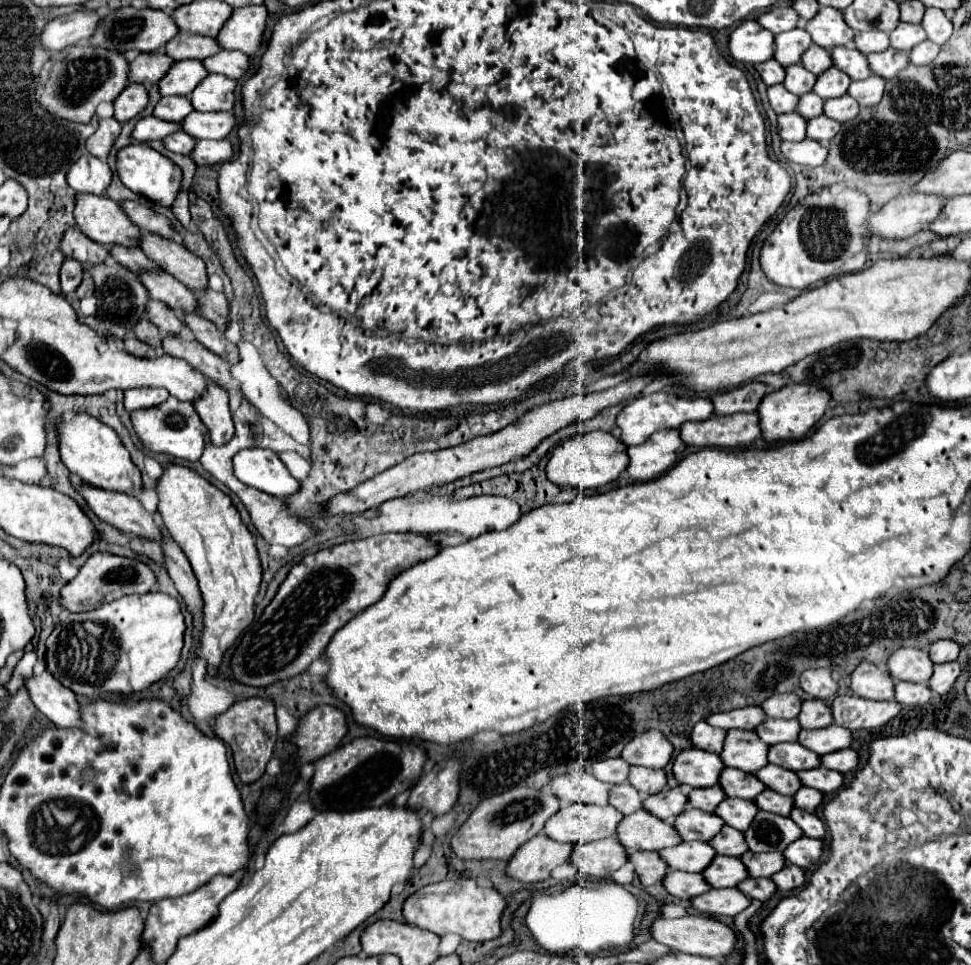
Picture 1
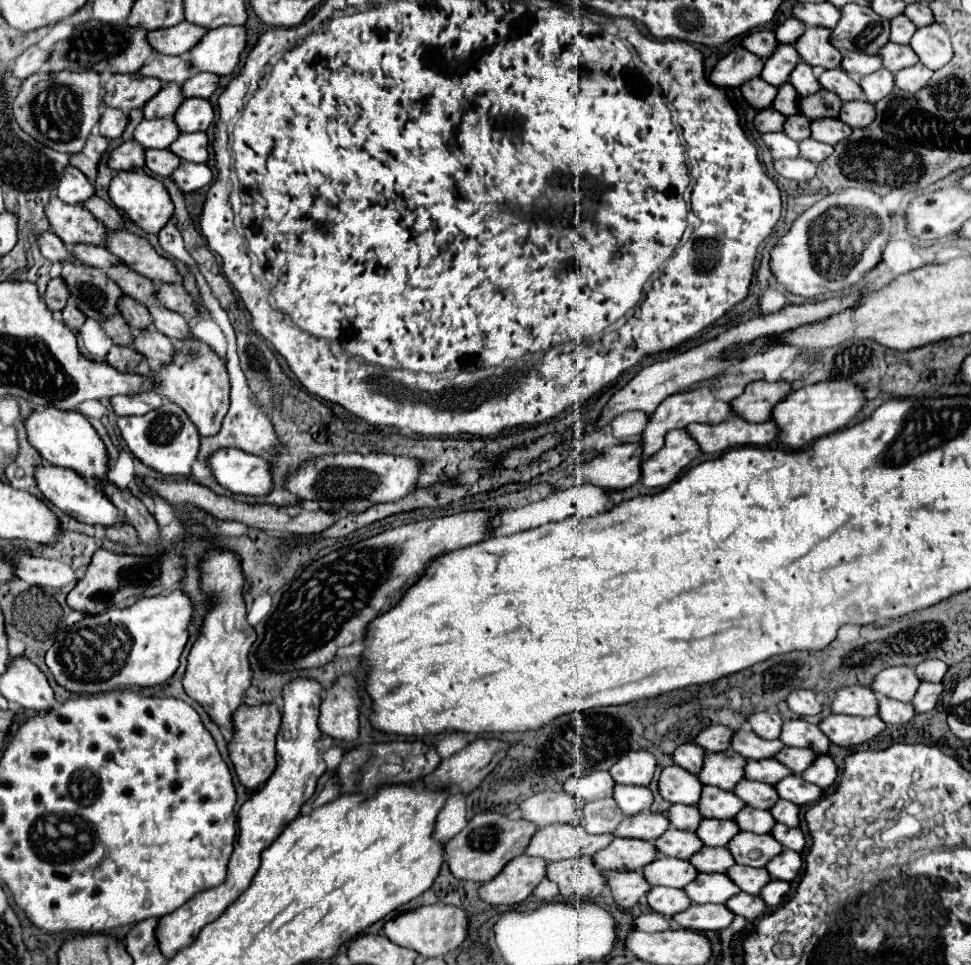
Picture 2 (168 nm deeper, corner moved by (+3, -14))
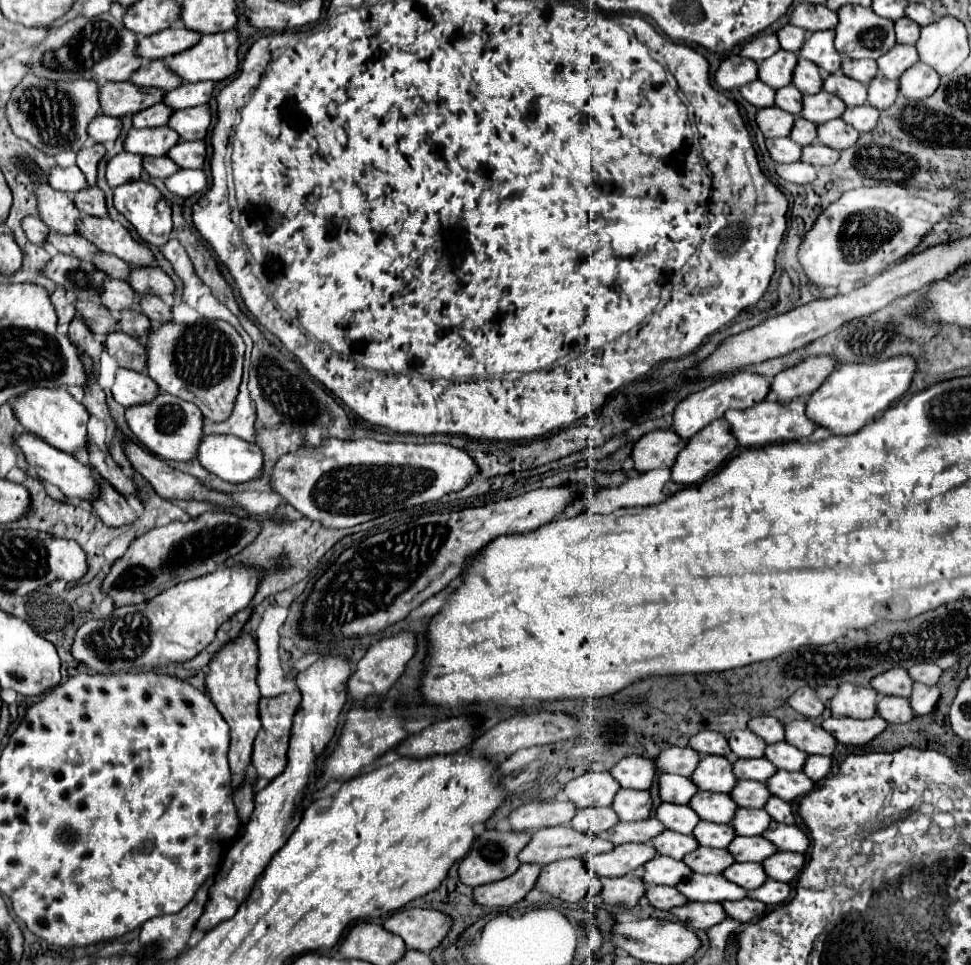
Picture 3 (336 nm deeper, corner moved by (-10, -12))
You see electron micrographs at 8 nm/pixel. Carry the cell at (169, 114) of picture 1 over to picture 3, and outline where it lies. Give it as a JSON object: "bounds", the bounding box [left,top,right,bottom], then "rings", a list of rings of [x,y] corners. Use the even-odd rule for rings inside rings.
{"bounds":[125,125,179,155],"rings":[[[169,125],[157,129],[131,129],[125,139],[125,151],[141,155],[165,155],[179,141]]]}

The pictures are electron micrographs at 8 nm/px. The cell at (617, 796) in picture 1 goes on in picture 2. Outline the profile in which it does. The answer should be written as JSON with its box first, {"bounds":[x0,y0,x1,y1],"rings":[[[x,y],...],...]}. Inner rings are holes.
{"bounds":[580,799,622,835],"rings":[[[614,799],[592,801],[582,807],[580,829],[584,829],[590,835],[612,833],[618,827],[620,819],[622,819],[622,811],[616,807]]]}

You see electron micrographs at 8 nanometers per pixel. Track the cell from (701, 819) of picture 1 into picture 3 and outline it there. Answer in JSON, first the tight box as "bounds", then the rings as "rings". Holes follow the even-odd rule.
{"bounds":[653,831,699,859],"rings":[[[663,831],[663,833],[659,833],[659,837],[653,839],[653,847],[657,849],[659,855],[667,855],[667,857],[673,857],[673,859],[683,859],[685,855],[693,853],[693,849],[697,849],[699,843],[693,835]]]}

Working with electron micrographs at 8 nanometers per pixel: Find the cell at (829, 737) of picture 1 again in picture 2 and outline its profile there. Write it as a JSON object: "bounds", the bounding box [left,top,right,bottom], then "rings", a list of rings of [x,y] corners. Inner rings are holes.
{"bounds":[774,747,814,775],"rings":[[[784,747],[774,757],[782,765],[786,765],[794,775],[800,775],[812,763],[814,755],[812,755],[812,751],[804,751],[804,749],[796,749],[796,747]]]}

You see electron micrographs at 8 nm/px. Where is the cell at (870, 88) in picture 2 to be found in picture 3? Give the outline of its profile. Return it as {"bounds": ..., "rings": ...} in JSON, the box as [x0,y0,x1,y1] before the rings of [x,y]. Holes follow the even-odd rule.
{"bounds":[869,73,899,111],"rings":[[[881,73],[871,79],[869,105],[873,105],[875,109],[879,109],[879,111],[887,109],[889,105],[893,105],[897,95],[899,95],[899,83],[897,81],[889,81],[887,77],[881,77]]]}

